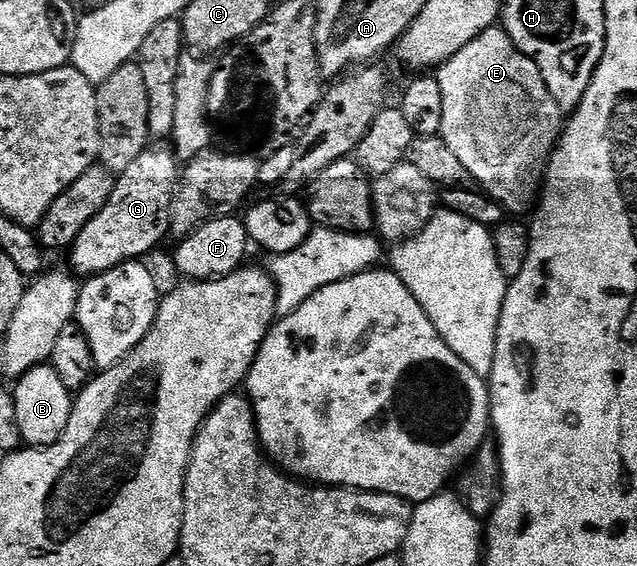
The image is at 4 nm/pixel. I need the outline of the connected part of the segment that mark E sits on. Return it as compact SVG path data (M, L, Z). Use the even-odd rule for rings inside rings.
M503 28L484 30L482 36L470 40L462 52L458 52L439 67L435 75L442 88L442 128L439 135L450 144L450 149L470 172L473 183L484 193L500 203L512 216L524 216L537 205L548 172L548 162L560 141L562 133L562 111L550 96L538 64L530 60L510 40Z

